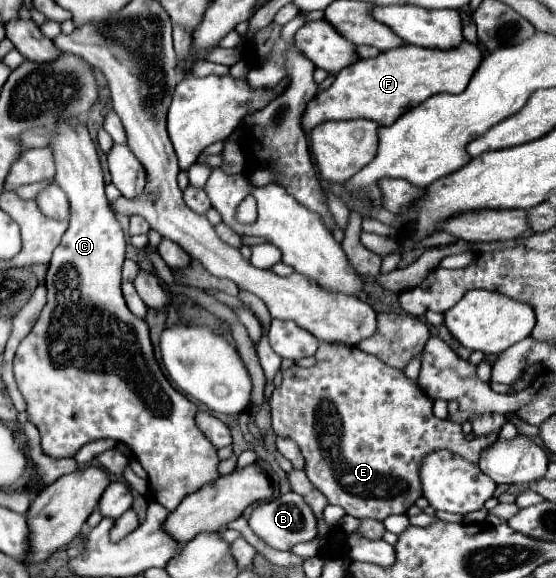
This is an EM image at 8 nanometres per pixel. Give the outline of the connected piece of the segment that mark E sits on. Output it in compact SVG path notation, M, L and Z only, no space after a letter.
M320 343L316 359L316 365L308 369L292 365L284 371L284 381L274 389L270 401L272 429L278 437L288 437L300 447L312 485L328 497L330 505L340 505L352 517L374 517L384 521L390 515L406 513L422 495L418 467L426 453L448 449L476 463L478 453L498 437L498 433L490 433L488 437L466 437L462 425L436 419L432 413L434 399L426 395L418 379L408 379L404 369L390 367L358 347Z

